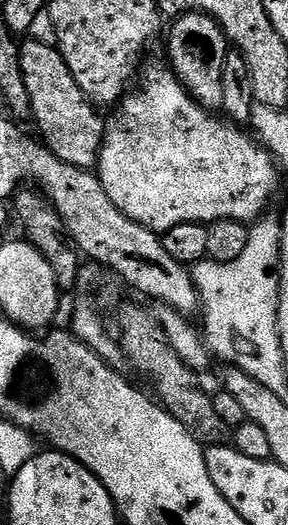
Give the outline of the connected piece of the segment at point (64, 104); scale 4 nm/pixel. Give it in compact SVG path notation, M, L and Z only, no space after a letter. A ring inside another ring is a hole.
M33 38L30 42L22 41L21 71L23 84L27 84L29 113L32 121L37 121L36 133L43 145L59 160L75 164L75 168L93 170L101 158L101 145L105 139L104 117L100 118L98 107L89 101L89 97L75 84L67 60L63 60L56 45L40 42Z

